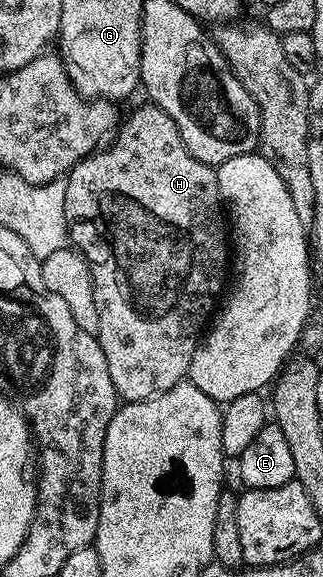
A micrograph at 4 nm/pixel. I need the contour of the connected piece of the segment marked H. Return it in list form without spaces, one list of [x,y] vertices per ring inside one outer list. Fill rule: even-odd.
[[[152,104],[144,105],[139,107],[126,122],[124,119],[120,123],[115,137],[108,145],[90,154],[82,162],[76,162],[65,178],[65,219],[69,229],[69,240],[76,249],[80,250],[85,257],[85,263],[89,265],[95,308],[99,308],[99,332],[95,337],[103,348],[103,356],[107,360],[107,372],[111,372],[111,384],[115,384],[118,399],[125,402],[147,400],[151,396],[167,392],[167,388],[175,388],[175,384],[179,384],[188,375],[193,353],[197,351],[199,339],[214,313],[213,301],[216,300],[221,285],[223,285],[222,290],[226,285],[227,263],[231,258],[231,250],[227,245],[227,222],[223,217],[221,189],[217,183],[216,169],[191,156],[191,152],[179,136],[179,128],[175,128],[175,120],[171,120],[167,112]]]

